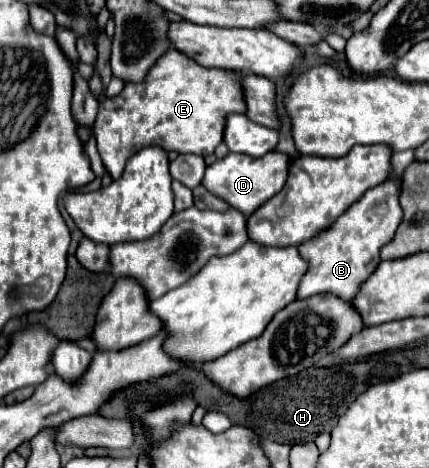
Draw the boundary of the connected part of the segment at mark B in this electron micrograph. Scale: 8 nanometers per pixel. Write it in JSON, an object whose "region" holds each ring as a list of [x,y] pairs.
{"region":[[[391,177],[381,185],[373,187],[367,195],[363,195],[357,203],[353,203],[327,231],[321,231],[309,243],[301,243],[299,253],[309,263],[309,271],[299,285],[297,297],[311,297],[323,291],[333,291],[341,295],[341,299],[353,299],[361,285],[369,279],[369,275],[379,265],[379,251],[387,245],[397,227],[403,221],[403,209],[399,205],[401,177]]]}

